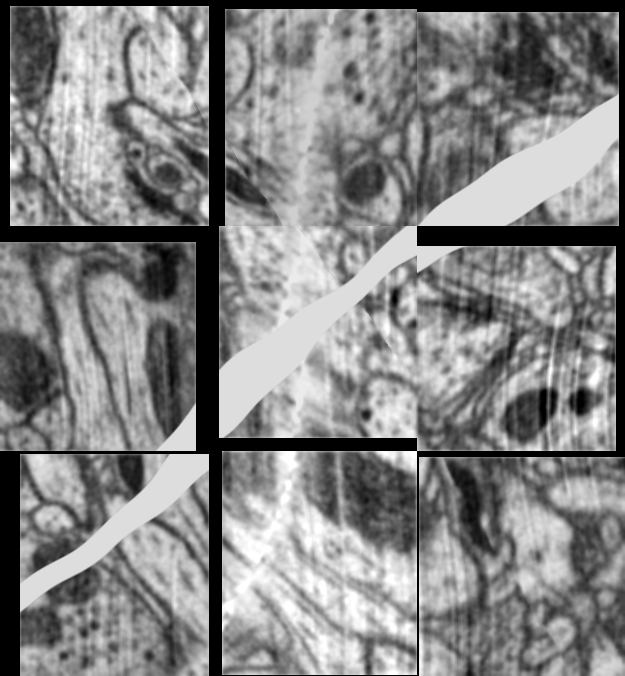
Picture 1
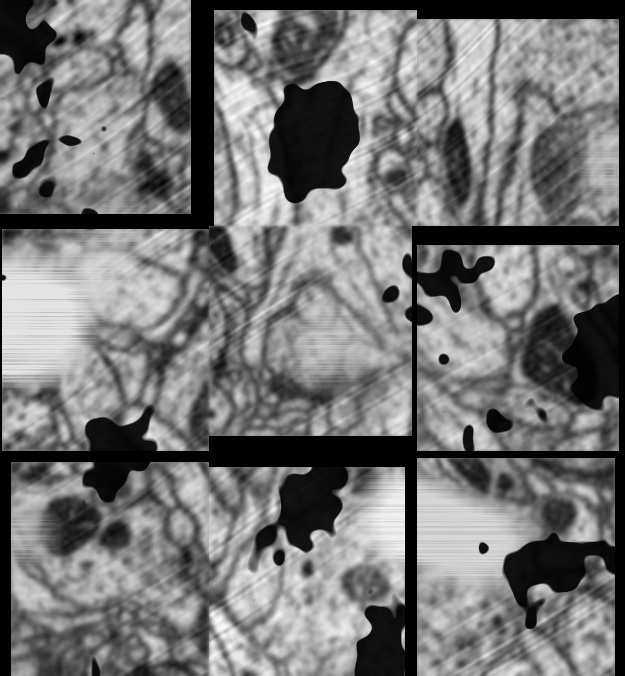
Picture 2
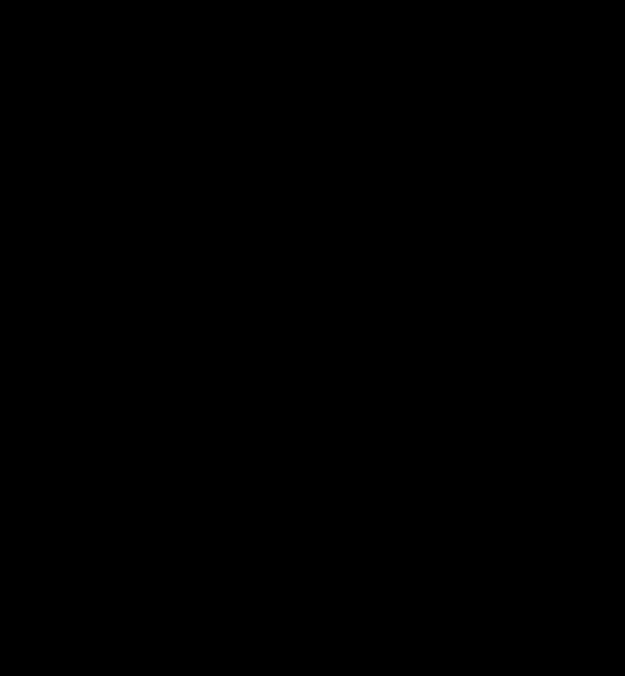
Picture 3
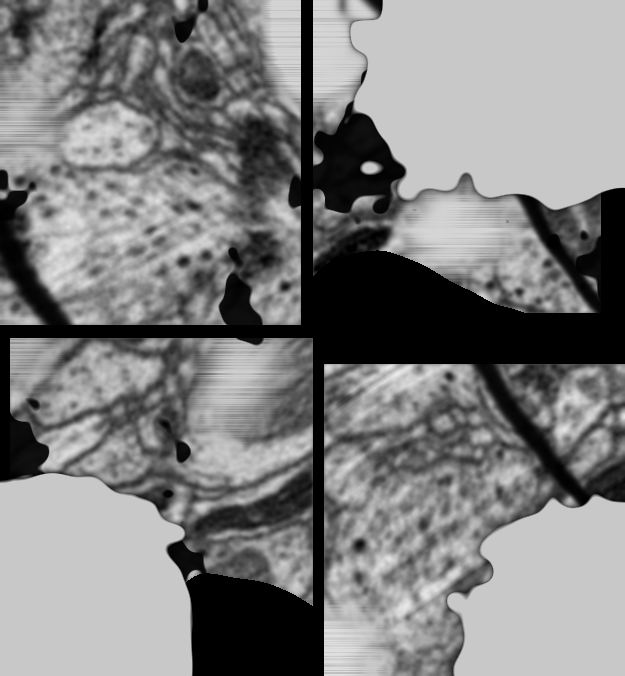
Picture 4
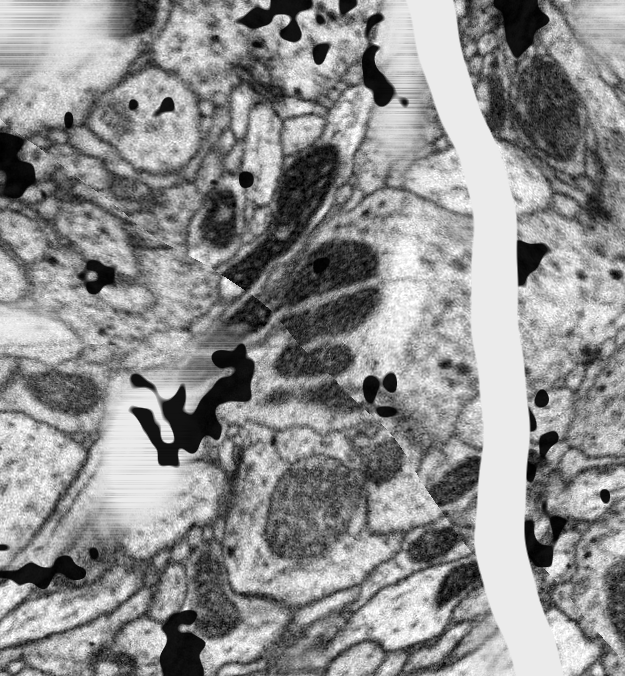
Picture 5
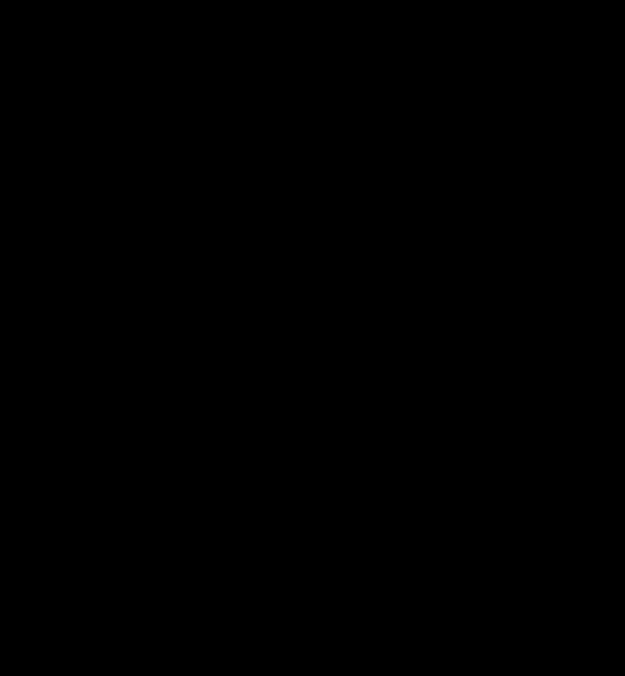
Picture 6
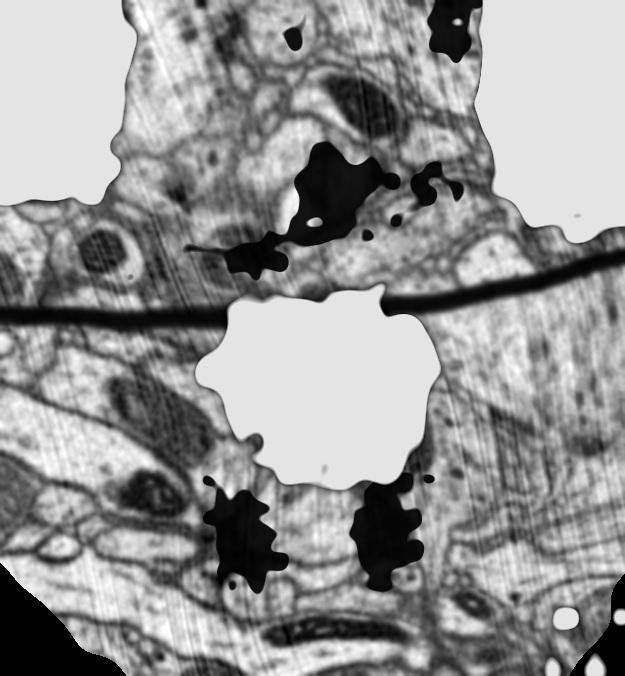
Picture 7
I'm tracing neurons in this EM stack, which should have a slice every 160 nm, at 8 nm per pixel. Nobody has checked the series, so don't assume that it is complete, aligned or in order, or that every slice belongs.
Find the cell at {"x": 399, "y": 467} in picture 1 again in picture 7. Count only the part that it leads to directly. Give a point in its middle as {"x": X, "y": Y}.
{"x": 492, "y": 266}

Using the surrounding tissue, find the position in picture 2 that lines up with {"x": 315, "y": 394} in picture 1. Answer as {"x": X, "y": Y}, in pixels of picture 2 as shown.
{"x": 431, "y": 653}

